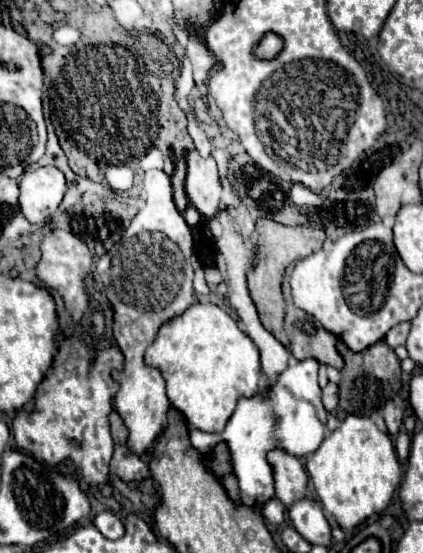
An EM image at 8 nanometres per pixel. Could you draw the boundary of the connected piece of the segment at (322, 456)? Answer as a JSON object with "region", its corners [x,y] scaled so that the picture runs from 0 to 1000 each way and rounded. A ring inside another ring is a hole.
{"region":[[[823,750],[804,774],[771,785],[757,810],[723,828],[728,861],[747,893],[804,955],[837,955],[884,929],[898,929],[922,911],[941,884],[950,850],[913,781],[861,752]]]}

